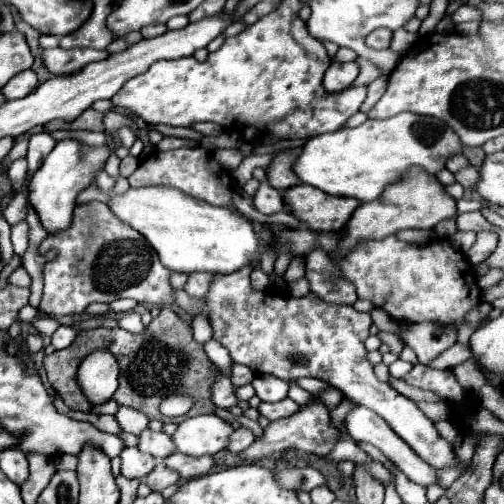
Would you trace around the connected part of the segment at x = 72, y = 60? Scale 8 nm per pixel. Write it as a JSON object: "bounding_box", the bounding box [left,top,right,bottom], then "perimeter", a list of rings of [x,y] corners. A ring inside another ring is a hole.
{"bounding_box":[42,49,106,75],"perimeter":[[[44,49],[42,51],[42,61],[44,67],[52,75],[72,75],[86,67],[92,61],[102,61],[106,59],[106,51],[96,51],[96,49]]]}

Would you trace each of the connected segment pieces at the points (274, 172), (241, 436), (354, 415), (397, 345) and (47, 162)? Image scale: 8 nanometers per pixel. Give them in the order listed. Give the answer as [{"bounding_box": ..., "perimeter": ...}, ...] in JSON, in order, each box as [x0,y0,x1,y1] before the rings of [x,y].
[{"bounding_box":[268,145,302,191],"perimeter":[[[302,145],[296,147],[296,149],[286,149],[282,151],[268,167],[268,181],[272,187],[284,191],[292,185],[298,185],[300,179],[294,175],[294,169],[292,169],[292,163],[296,163],[298,155],[302,153]]]},{"bounding_box":[226,427,254,453],"perimeter":[[[240,427],[240,429],[236,429],[236,431],[230,435],[230,445],[228,445],[226,449],[232,451],[232,453],[240,453],[240,451],[244,451],[252,441],[254,441],[254,433],[252,433],[250,429],[246,429],[246,427]]]},{"bounding_box":[348,405,438,487],"perimeter":[[[356,405],[348,413],[348,433],[354,441],[366,441],[378,447],[402,473],[406,473],[412,481],[428,487],[432,483],[438,483],[436,469],[426,465],[394,431],[390,431],[388,423],[384,423],[382,417],[378,417],[368,407]]]},{"bounding_box":[378,331,404,355],"perimeter":[[[380,331],[380,333],[378,333],[378,337],[380,337],[380,339],[382,339],[382,343],[386,343],[386,345],[390,347],[390,351],[392,351],[392,353],[396,353],[396,355],[404,349],[404,343],[402,343],[396,335],[392,335],[392,333],[386,333],[386,331],[382,333],[382,331]]]},{"bounding_box":[30,139,112,233],"perimeter":[[[62,139],[56,143],[50,155],[42,161],[40,169],[32,175],[32,181],[30,181],[30,201],[34,209],[38,211],[40,221],[48,233],[62,231],[70,225],[78,193],[84,191],[96,179],[96,175],[104,169],[110,153],[112,151],[108,145],[92,147],[76,139]]]}]

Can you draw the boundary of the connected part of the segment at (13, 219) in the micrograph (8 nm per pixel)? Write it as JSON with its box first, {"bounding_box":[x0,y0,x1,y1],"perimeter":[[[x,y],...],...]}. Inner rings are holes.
{"bounding_box":[4,187,27,225],"perimeter":[[[22,187],[22,191],[16,193],[14,199],[12,199],[12,203],[6,207],[4,217],[6,217],[6,221],[10,225],[16,225],[16,223],[20,223],[20,221],[26,219],[27,212],[26,187]]]}

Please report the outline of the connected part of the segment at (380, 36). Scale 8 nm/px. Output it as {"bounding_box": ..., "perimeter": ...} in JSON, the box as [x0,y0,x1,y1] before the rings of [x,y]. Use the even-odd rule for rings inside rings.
{"bounding_box":[366,29,392,49],"perimeter":[[[378,29],[366,37],[366,45],[370,49],[388,49],[390,39],[392,39],[392,33],[388,29]]]}

